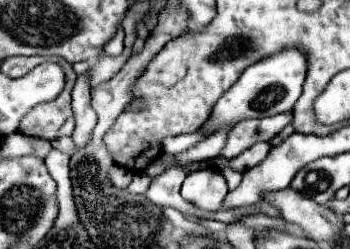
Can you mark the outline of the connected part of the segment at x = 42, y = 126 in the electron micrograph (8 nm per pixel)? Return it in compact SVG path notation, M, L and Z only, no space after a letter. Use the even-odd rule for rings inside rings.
M47 58L47 62L59 64L67 74L67 86L63 92L53 100L45 104L37 104L31 108L21 124L19 132L25 136L37 136L43 140L57 140L61 136L71 136L73 130L73 112L71 112L71 88L73 88L73 68L63 58Z

